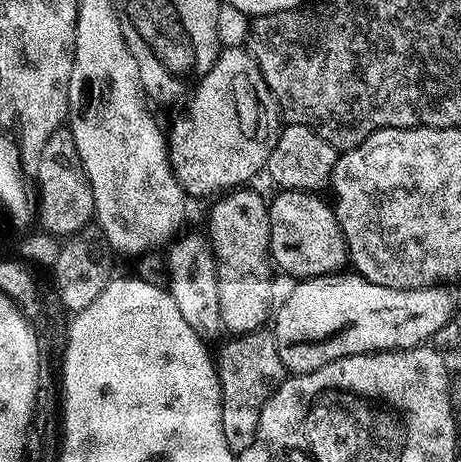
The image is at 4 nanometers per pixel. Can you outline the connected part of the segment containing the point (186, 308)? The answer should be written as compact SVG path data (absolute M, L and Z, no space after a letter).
M205 233L186 234L183 238L175 237L169 243L170 251L164 254L168 289L172 300L176 300L176 308L180 308L180 316L198 333L203 340L211 340L218 333L223 333L222 309L220 308L220 284L218 283L218 260L210 247L209 237Z

